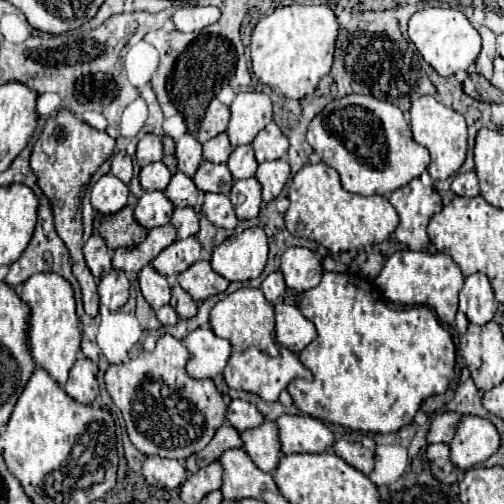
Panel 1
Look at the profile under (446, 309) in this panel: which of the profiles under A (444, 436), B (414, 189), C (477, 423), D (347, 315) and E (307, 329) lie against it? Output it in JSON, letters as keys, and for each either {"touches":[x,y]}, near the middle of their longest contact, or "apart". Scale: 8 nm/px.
{"A":"apart","B":{"touches":[413,250]},"C":"apart","D":{"touches":[429,308]},"E":"apart"}

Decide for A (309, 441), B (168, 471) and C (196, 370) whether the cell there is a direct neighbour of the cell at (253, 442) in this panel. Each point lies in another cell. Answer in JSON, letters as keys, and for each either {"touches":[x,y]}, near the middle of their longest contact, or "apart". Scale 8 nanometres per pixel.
{"A":{"touches":[278,437]},"B":"apart","C":"apart"}

